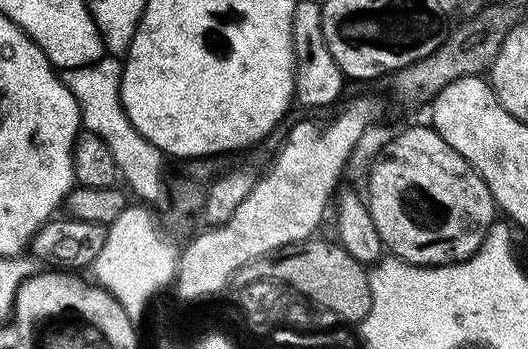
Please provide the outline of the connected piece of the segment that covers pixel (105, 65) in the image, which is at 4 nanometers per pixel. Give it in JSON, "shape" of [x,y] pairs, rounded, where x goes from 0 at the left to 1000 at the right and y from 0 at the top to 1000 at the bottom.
{"shape":[[[201,158],[169,189],[125,201],[116,223],[142,272],[159,372],[188,387],[203,421],[210,424],[223,499],[239,519],[235,527],[242,544],[275,576],[290,576],[305,553],[313,444],[275,390],[263,387],[263,375],[256,375],[254,358],[242,341],[229,284],[231,209],[231,172],[214,158]]]}

